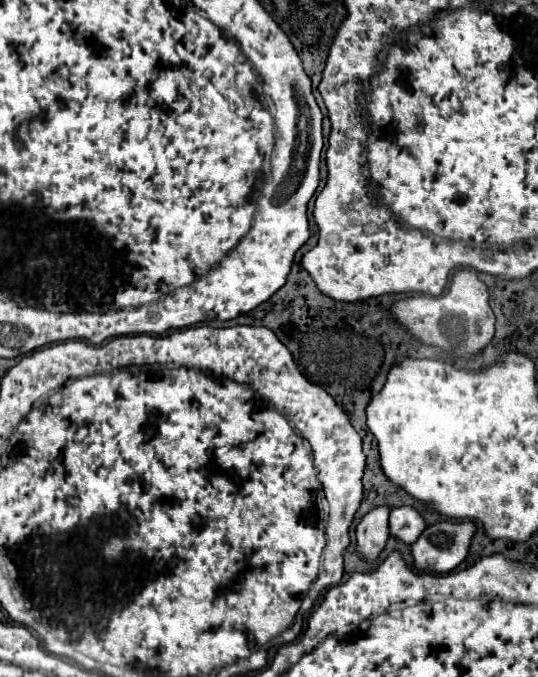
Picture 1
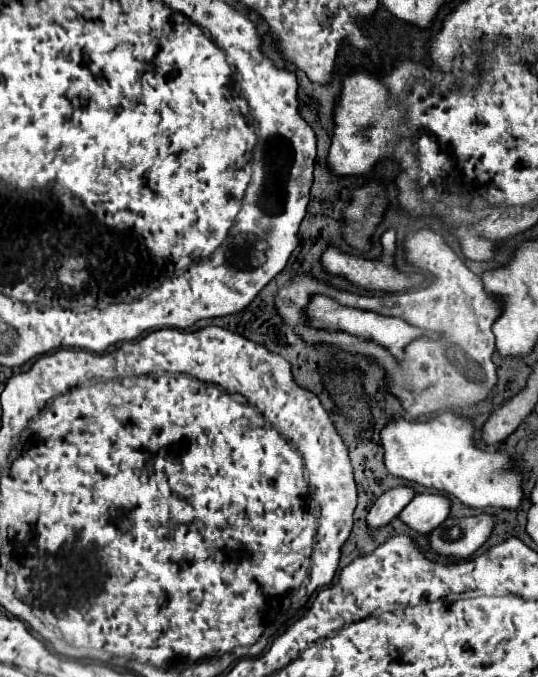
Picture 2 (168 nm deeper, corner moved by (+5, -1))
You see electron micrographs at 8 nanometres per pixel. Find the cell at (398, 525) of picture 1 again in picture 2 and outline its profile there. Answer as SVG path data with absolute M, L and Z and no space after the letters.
M422 493L416 495L398 515L398 519L414 529L420 535L428 535L434 527L438 527L450 513L450 501L442 495Z

